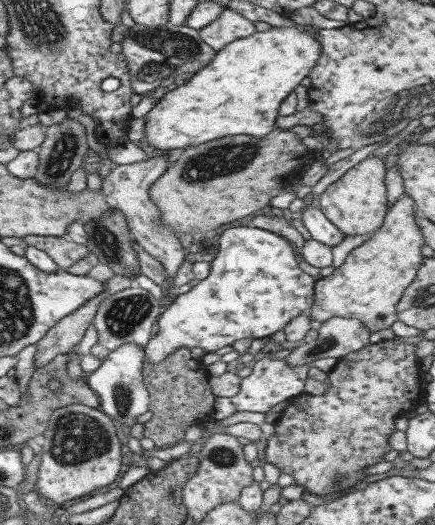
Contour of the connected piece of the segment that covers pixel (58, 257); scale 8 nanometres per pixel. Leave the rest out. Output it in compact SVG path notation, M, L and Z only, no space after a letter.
M30 236L21 237L28 246L34 246L38 250L47 252L60 266L62 270L74 266L90 253L90 247L87 244L77 244L68 239L67 236Z

